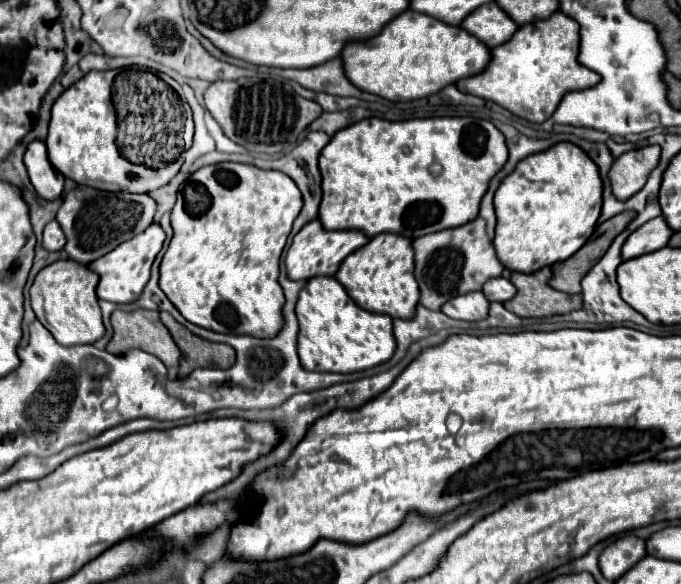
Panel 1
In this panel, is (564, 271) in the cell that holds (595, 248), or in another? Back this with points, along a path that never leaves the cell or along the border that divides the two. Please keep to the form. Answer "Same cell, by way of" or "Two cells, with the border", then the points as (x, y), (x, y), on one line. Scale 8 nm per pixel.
Same cell, by way of (580, 260)

